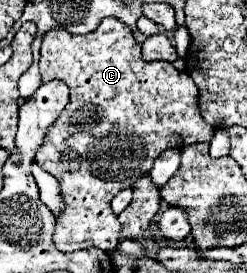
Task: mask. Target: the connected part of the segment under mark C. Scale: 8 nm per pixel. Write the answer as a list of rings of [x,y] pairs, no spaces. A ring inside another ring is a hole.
[[[106,18],[102,24],[86,34],[74,36],[56,28],[42,40],[40,73],[43,83],[53,79],[64,81],[70,88],[70,102],[50,128],[42,148],[36,154],[38,166],[58,178],[64,196],[64,212],[56,222],[54,244],[62,252],[100,248],[104,252],[116,250],[120,242],[120,222],[110,208],[112,198],[150,172],[154,160],[168,148],[184,148],[198,142],[210,142],[214,128],[204,122],[198,110],[198,88],[186,72],[178,72],[170,62],[146,62],[134,40],[132,30],[116,18]]]

